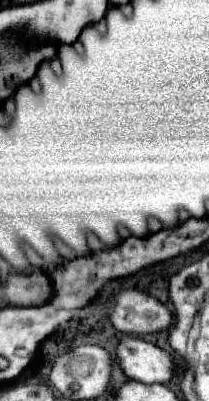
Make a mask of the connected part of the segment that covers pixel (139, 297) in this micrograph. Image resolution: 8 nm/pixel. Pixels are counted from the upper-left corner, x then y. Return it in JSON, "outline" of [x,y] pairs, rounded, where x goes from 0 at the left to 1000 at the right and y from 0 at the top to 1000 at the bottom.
{"outline":[[[603,721],[555,741],[526,800],[574,830],[699,835],[813,820],[833,791],[746,741]]]}

